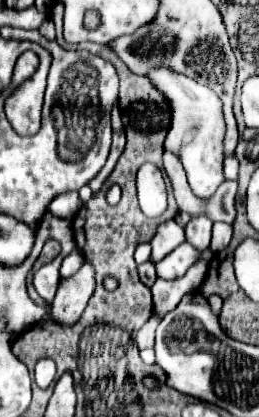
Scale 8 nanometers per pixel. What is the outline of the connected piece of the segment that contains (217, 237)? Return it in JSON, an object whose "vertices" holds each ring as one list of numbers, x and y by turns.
{"vertices":[[215,222,213,224,213,240,211,240,211,252,221,252,227,248,229,240,231,240,231,234,233,234,233,228,229,224,223,224,223,222]]}

